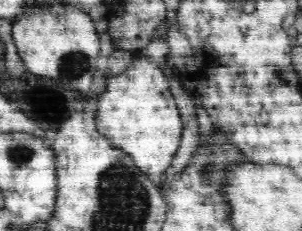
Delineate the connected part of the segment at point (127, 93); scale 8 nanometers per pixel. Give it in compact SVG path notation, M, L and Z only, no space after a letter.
M137 56L131 68L109 78L104 94L99 97L99 132L108 138L111 136L113 142L119 142L119 146L135 158L135 164L157 186L171 166L183 132L179 110L167 85L169 81L165 82L157 64Z

